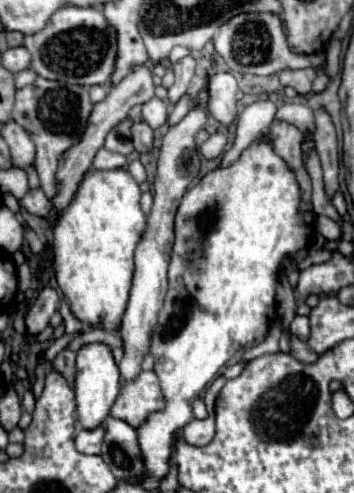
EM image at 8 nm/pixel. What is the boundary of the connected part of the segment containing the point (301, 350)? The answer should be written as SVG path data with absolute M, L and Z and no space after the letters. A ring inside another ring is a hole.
M291 337L291 343L293 343L293 357L297 357L301 363L311 365L313 361L317 361L319 355L315 351L311 351L305 341L299 341L297 337Z

